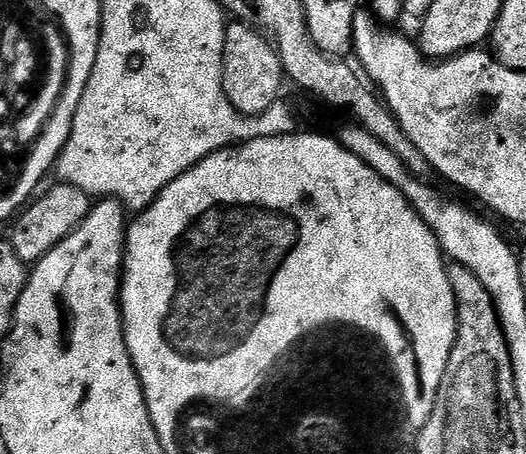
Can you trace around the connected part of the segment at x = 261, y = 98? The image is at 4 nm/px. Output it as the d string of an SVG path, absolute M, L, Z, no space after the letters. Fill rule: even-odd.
M238 21L227 28L223 50L223 88L225 97L243 115L260 115L280 102L279 90L285 84L283 66L275 46L266 35Z

